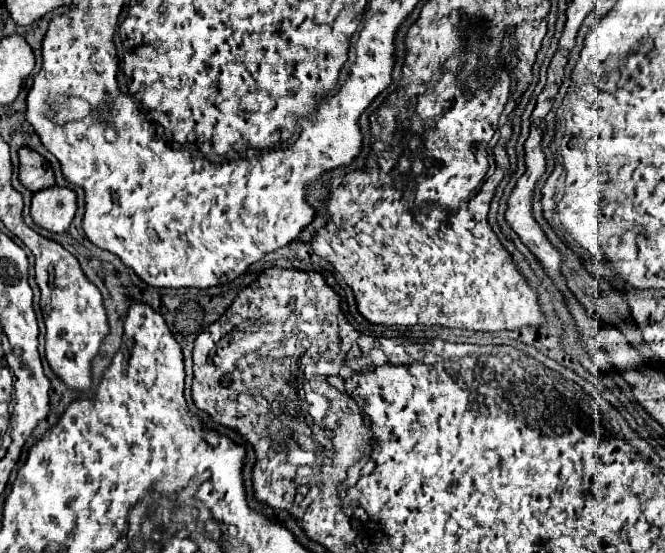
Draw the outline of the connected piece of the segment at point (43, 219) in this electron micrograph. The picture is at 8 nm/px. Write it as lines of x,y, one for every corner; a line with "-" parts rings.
54,185
50,189
34,193
32,197
34,223
54,233
66,233
76,211
78,211
78,197
68,187

